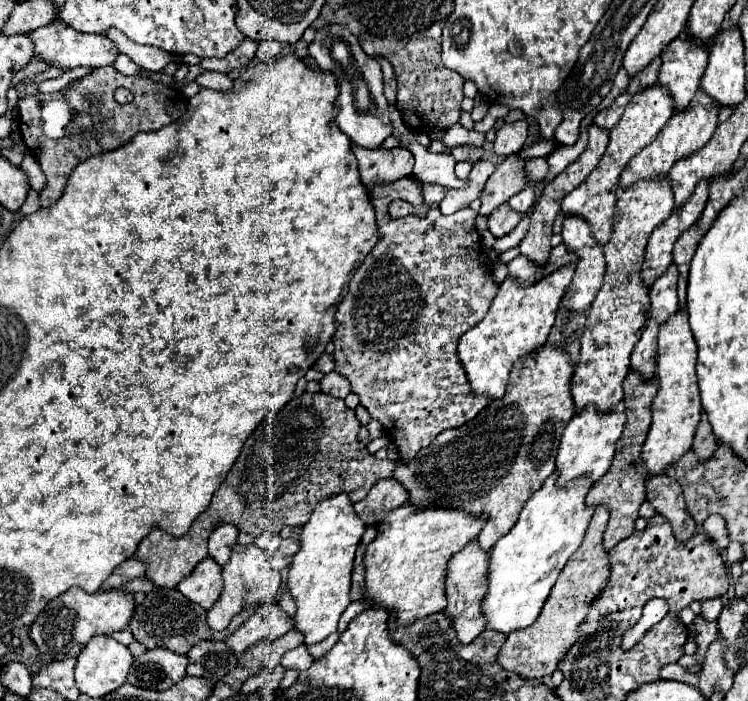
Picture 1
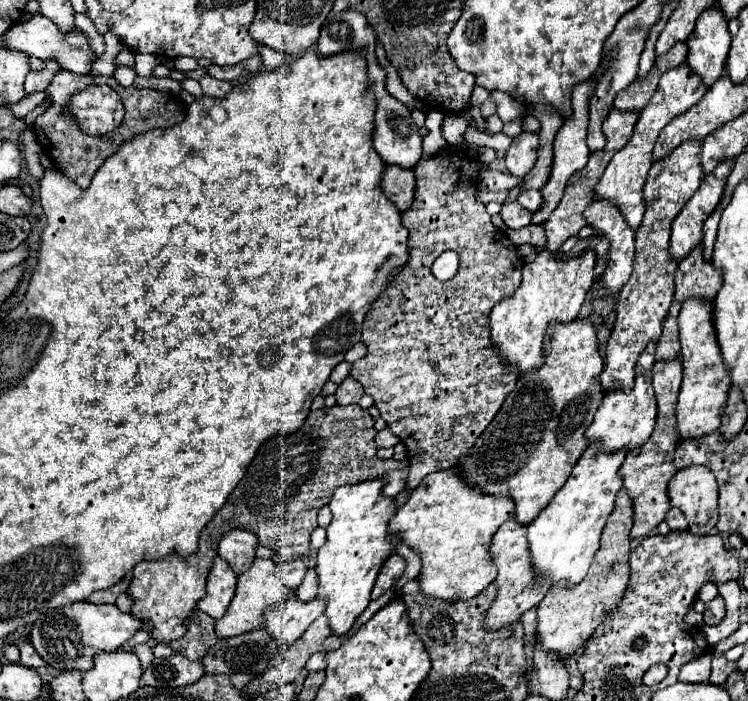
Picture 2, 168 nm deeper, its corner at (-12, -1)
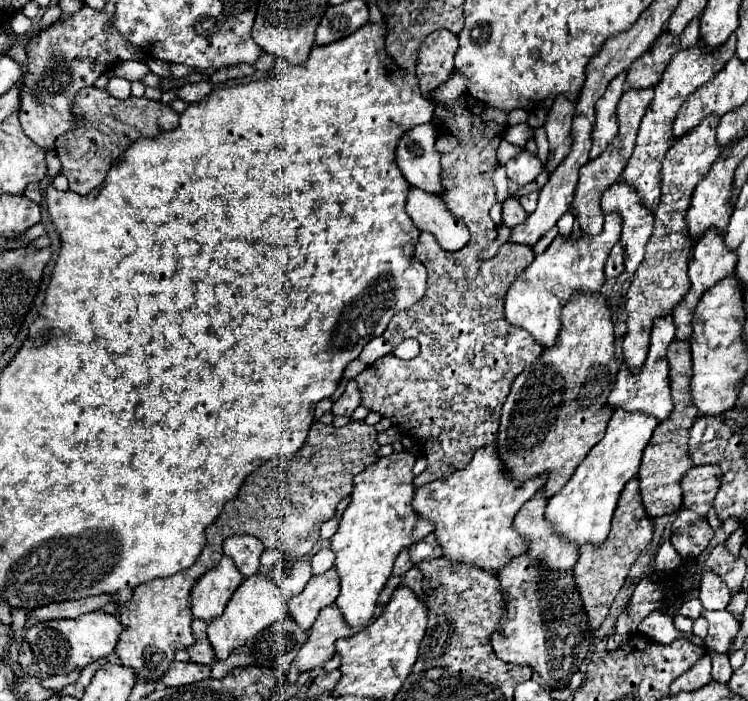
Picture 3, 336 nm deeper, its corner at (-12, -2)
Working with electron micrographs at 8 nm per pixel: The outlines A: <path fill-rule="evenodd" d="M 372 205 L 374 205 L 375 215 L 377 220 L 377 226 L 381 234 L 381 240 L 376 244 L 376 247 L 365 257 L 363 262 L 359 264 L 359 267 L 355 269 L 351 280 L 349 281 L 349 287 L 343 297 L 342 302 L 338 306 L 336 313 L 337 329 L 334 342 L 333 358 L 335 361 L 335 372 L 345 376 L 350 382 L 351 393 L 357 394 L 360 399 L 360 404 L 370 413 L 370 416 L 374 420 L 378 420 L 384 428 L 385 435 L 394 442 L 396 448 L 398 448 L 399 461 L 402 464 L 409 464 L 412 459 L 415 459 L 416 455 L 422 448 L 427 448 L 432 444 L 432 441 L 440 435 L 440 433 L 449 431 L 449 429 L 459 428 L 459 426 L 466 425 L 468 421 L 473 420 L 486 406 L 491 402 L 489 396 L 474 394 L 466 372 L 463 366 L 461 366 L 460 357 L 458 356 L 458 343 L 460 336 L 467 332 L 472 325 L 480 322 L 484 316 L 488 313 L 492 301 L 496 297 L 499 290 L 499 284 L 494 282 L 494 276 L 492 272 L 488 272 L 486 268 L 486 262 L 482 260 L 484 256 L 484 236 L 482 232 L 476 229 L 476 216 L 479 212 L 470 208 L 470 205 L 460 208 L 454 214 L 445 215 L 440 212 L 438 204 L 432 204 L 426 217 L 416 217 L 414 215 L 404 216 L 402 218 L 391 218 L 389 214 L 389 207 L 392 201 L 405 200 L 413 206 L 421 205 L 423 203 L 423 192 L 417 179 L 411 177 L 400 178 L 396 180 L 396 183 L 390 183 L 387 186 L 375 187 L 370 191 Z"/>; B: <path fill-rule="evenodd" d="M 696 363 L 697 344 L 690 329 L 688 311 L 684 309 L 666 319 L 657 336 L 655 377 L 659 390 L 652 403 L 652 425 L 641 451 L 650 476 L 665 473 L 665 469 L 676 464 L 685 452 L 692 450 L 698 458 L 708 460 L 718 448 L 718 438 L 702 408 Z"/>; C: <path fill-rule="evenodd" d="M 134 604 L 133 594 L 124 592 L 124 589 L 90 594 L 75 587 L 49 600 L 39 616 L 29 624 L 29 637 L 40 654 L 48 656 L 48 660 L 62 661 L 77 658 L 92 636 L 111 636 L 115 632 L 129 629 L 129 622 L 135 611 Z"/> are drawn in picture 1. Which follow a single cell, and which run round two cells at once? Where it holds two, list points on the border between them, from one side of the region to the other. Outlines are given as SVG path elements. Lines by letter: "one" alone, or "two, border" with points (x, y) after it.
A: one
B: two, border (702, 410), (690, 446), (691, 449)
C: one

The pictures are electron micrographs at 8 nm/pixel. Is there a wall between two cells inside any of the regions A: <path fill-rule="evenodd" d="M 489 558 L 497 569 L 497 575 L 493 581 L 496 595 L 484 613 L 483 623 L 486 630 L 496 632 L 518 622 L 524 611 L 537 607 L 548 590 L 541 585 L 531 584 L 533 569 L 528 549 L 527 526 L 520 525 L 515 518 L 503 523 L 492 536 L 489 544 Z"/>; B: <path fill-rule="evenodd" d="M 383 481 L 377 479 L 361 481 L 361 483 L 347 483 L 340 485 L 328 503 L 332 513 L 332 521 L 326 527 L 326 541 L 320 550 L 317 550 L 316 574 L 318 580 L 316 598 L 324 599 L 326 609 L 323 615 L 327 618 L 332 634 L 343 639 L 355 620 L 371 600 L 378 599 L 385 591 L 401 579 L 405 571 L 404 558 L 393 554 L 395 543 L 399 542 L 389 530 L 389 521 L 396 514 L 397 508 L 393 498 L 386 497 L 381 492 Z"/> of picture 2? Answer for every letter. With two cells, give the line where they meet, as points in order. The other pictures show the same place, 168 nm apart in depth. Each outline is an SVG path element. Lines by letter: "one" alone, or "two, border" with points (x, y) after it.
A: one
B: two, border (392, 554), (379, 567), (370, 592), (371, 599)

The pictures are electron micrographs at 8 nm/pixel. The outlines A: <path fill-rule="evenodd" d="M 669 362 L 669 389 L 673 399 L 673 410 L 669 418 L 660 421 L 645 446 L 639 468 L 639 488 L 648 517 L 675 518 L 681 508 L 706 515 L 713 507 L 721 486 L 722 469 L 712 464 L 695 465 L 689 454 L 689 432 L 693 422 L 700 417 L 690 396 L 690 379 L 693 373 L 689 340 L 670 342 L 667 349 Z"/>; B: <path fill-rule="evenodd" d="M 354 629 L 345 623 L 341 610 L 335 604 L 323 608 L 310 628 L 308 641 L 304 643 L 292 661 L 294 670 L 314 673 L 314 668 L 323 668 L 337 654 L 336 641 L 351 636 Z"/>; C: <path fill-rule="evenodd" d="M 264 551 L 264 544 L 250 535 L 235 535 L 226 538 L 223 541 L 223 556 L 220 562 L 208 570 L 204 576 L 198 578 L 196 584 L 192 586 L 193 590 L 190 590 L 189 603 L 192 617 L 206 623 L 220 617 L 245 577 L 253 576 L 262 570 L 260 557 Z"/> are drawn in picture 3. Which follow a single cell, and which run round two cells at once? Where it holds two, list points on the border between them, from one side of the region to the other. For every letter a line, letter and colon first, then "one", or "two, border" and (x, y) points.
A: two, border (694, 466), (690, 467), (680, 480), (683, 507)
B: one
C: two, border (223, 555), (227, 555), (231, 559), (237, 570), (244, 577)

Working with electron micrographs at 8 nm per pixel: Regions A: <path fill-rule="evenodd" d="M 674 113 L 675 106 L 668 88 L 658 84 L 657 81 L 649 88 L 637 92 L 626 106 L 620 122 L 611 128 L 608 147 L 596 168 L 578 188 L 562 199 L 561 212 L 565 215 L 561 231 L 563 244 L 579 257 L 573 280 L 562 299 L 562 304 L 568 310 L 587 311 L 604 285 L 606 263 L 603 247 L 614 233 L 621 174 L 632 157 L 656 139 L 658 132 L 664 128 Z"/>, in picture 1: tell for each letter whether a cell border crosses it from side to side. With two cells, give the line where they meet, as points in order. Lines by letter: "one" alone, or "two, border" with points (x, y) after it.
A: two, border (565, 215), (579, 215), (590, 226), (593, 237), (602, 247)

